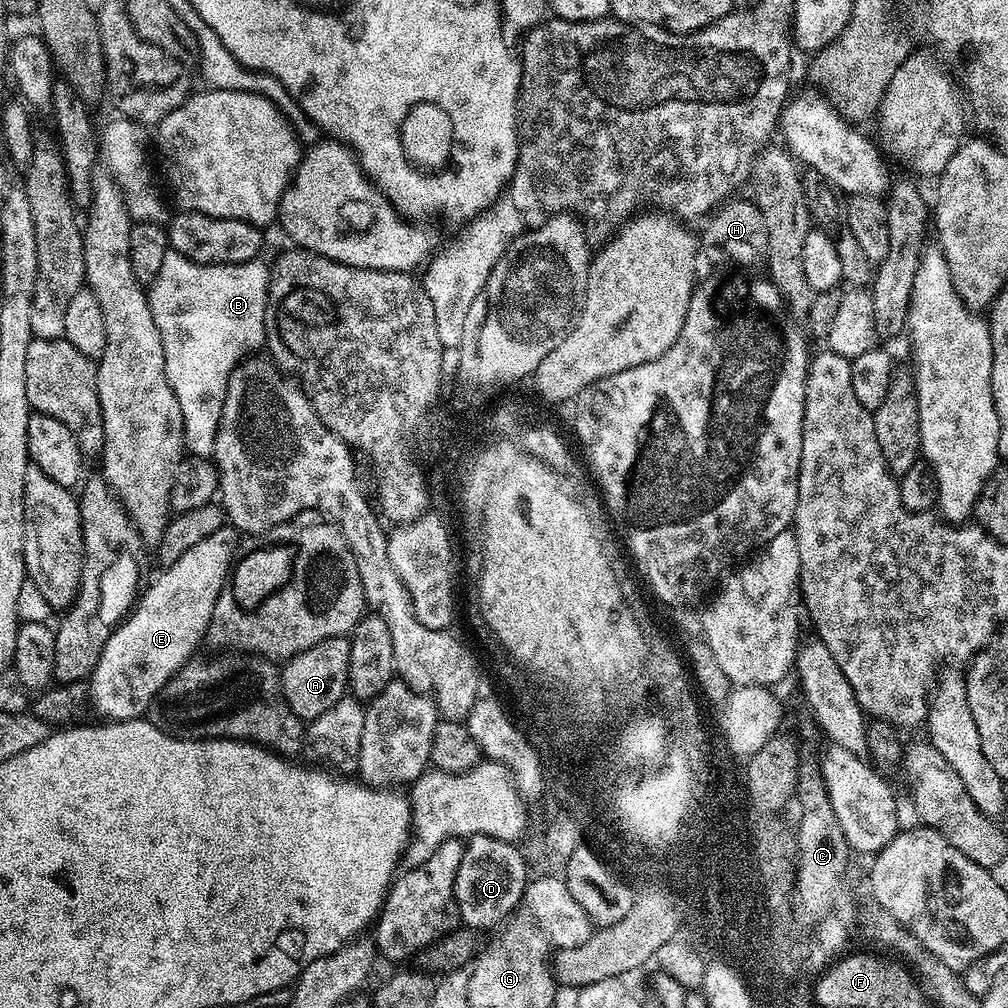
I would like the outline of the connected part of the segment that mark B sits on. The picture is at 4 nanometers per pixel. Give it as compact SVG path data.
M169 251L166 258L162 258L162 270L152 279L147 289L148 305L150 314L154 314L154 326L158 326L158 334L162 338L162 350L164 351L164 369L166 378L178 398L178 406L182 406L182 418L184 419L184 447L193 456L211 457L216 450L216 431L222 418L222 406L228 396L228 379L235 370L236 365L249 354L263 349L266 344L264 334L264 319L268 309L268 278L270 275L269 265L263 264L263 259L247 260L241 264L200 264L197 260L183 256L180 252Z

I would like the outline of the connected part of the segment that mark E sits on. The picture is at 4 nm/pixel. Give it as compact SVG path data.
M231 526L219 528L210 538L202 538L198 546L190 546L182 558L163 569L164 573L143 589L142 595L137 599L128 619L122 621L110 634L106 646L100 655L100 661L92 671L90 683L86 692L90 697L90 708L97 712L97 717L108 722L118 720L139 720L147 713L152 700L166 686L166 682L183 664L188 663L197 655L196 647L200 640L205 639L208 624L214 614L214 602L218 602L220 593L225 591L226 581L232 571L232 561L238 551L236 545L237 529Z

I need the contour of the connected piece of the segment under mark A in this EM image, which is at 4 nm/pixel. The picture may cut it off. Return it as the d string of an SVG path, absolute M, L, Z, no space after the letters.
M348 636L326 638L318 642L318 646L310 646L310 650L302 650L302 654L293 656L283 665L280 685L290 710L294 710L294 714L298 714L300 720L309 722L318 718L345 696L350 662L348 642Z

